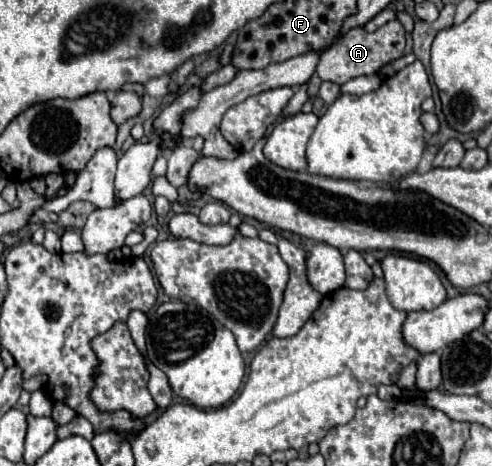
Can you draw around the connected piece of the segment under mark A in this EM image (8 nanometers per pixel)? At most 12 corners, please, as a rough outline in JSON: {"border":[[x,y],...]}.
{"border":[[397,18],[357,26],[321,54],[317,74],[341,86],[401,58]]}

